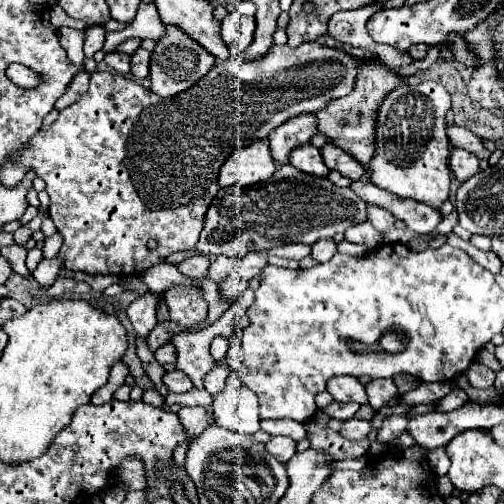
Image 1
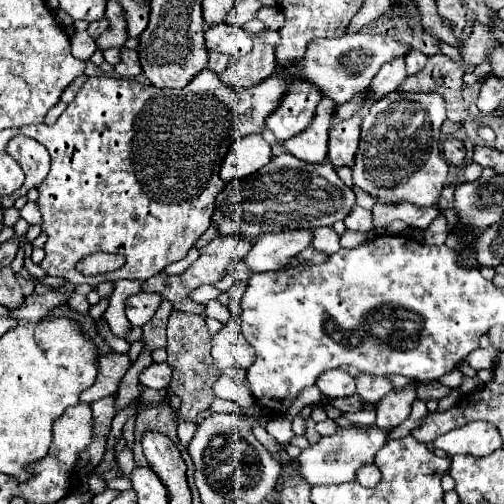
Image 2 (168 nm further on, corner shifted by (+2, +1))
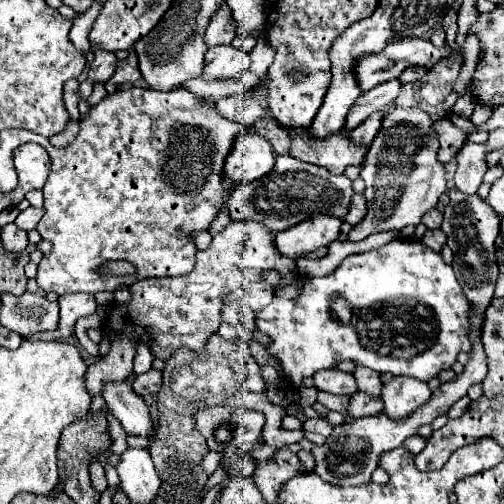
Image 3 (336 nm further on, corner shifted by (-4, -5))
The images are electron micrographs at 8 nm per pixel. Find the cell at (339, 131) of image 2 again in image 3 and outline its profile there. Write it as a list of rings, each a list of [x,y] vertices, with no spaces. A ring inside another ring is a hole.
[[[375,112],[375,116],[369,116],[363,124],[359,124],[355,130],[351,130],[347,134],[347,138],[355,144],[361,144],[361,146],[369,146],[371,140],[375,138],[375,132],[379,130],[379,120],[383,118],[383,112]]]

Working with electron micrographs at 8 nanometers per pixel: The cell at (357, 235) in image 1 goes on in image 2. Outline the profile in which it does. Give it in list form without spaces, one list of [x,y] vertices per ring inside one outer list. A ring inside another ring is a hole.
[[[353,204],[353,210],[345,218],[345,226],[349,230],[357,230],[357,232],[369,232],[371,226],[373,226],[371,222],[373,222],[371,220],[371,210],[365,210],[357,204]]]

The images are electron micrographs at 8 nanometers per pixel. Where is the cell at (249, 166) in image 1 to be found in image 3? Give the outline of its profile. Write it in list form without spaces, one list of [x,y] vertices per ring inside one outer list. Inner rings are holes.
[[[243,132],[227,154],[225,178],[231,180],[231,186],[251,182],[271,172],[273,164],[275,152],[271,144],[263,140],[263,136],[259,136],[257,132]]]

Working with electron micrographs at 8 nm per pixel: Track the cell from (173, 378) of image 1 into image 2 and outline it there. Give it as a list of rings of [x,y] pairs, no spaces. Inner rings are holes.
[[[151,364],[139,376],[139,382],[153,390],[165,390],[169,386],[169,380],[171,380],[171,368],[167,364]]]

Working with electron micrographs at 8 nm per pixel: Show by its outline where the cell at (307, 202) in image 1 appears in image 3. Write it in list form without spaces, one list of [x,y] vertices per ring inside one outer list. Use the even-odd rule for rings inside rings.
[[[289,154],[277,156],[275,166],[269,174],[259,180],[239,184],[227,198],[227,208],[233,220],[255,220],[261,222],[269,232],[277,234],[295,224],[311,220],[317,214],[329,214],[337,218],[345,218],[349,212],[349,204],[353,198],[351,180],[343,174],[335,176],[327,172],[327,168],[303,162]]]

